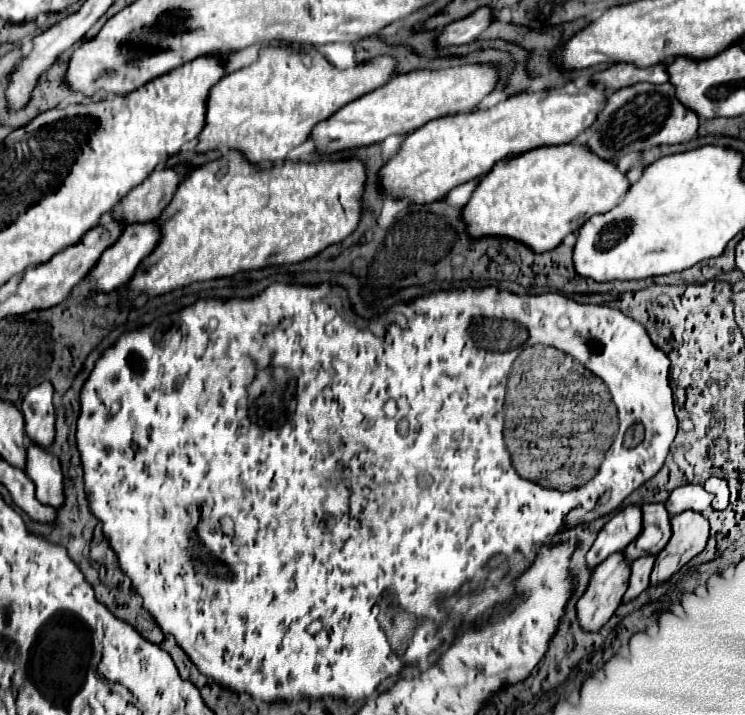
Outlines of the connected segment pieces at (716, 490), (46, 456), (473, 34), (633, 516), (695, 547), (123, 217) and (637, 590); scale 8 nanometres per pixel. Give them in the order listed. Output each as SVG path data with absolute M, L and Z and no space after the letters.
M709 478L703 488L715 496L713 500L713 510L725 510L729 506L729 488L727 480L723 478Z
M29 442L25 472L35 484L35 496L39 502L59 510L59 506L63 506L63 472L59 458Z
M483 6L483 8L475 10L473 14L469 14L467 18L445 26L445 28L435 36L435 42L439 44L439 48L469 44L469 42L473 42L483 30L487 30L489 24L491 24L491 6Z
M631 504L617 512L597 534L595 544L587 552L589 568L599 566L609 554L623 552L641 532L641 506Z
M681 512L679 516L671 518L673 536L669 544L659 552L657 560L671 552L685 552L687 562L705 550L709 540L709 522L699 512Z
M163 168L155 170L151 178L147 178L141 186L131 190L121 202L119 208L113 210L113 218L127 224L143 224L155 220L161 210L169 204L175 188L187 176L187 168Z
M643 556L643 558L633 562L629 588L623 596L623 602L631 602L635 596L639 596L643 590L647 590L649 576L651 576L651 570L653 570L653 562L655 562L655 556Z

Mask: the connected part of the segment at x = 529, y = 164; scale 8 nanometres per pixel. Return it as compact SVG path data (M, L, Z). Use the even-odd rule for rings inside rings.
M583 144L543 146L493 166L493 170L479 180L475 192L471 194L469 202L463 206L461 214L463 214L463 224L467 226L467 234L475 238L483 238L483 236L515 238L515 242L523 242L529 250L541 254L557 248L567 234L577 232L581 224L585 224L591 216L611 210L625 196L627 188L629 182L625 172L621 172L611 162L597 158L587 146Z

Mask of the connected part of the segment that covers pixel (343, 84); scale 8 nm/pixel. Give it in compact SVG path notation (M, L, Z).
M267 46L261 48L255 62L223 76L215 86L211 86L205 126L199 134L195 152L207 154L209 150L239 150L251 164L265 160L279 164L293 148L307 140L309 132L321 120L327 120L341 106L383 86L393 76L395 68L395 62L387 56L347 70L331 66L319 52L315 54L311 68L303 66L301 58L303 56L297 50L287 54L285 46Z

